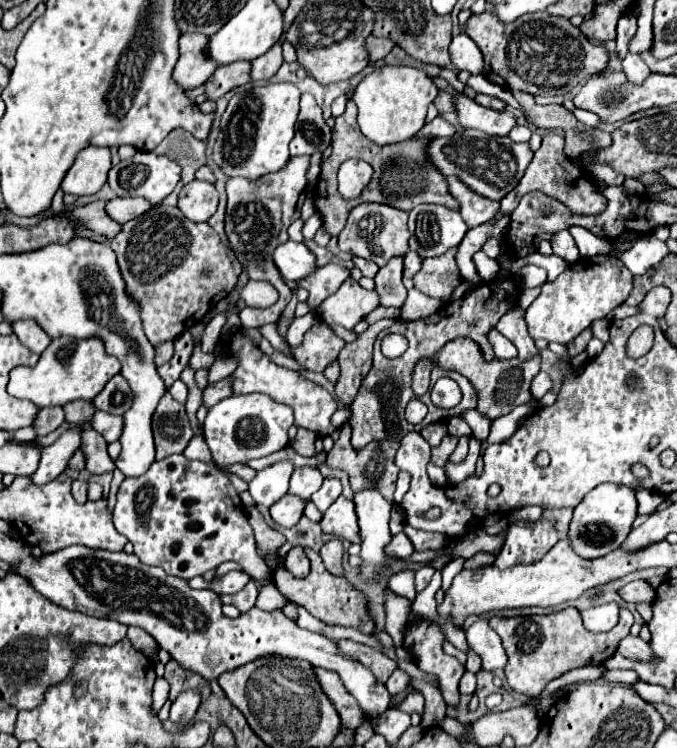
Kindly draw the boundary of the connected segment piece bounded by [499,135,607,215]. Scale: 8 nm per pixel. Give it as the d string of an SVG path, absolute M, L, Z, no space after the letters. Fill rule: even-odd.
M543 135L543 143L541 143L539 151L535 151L533 161L529 163L523 179L519 181L519 185L507 197L501 199L501 209L499 211L503 211L503 213L513 211L519 205L521 197L531 193L531 191L541 191L541 193L545 193L553 199L559 199L575 213L595 215L595 213L601 213L607 207L607 199L597 193L595 185L591 183L589 173L585 169L581 169L579 165L571 163L571 159L563 153L563 137L559 137L559 135Z

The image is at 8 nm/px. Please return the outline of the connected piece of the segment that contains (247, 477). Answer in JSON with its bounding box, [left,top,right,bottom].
[229,463,257,483]

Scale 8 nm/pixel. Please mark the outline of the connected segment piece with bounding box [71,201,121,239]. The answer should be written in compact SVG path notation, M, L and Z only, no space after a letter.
M93 201L89 205L83 205L83 207L75 207L71 211L71 215L83 225L83 227L89 227L97 233L103 233L107 235L109 239L115 237L115 233L121 229L119 223L115 223L113 219L107 217L105 213L105 201Z

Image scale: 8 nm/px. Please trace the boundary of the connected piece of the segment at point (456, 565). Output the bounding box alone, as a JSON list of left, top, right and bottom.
[443,559,465,589]

